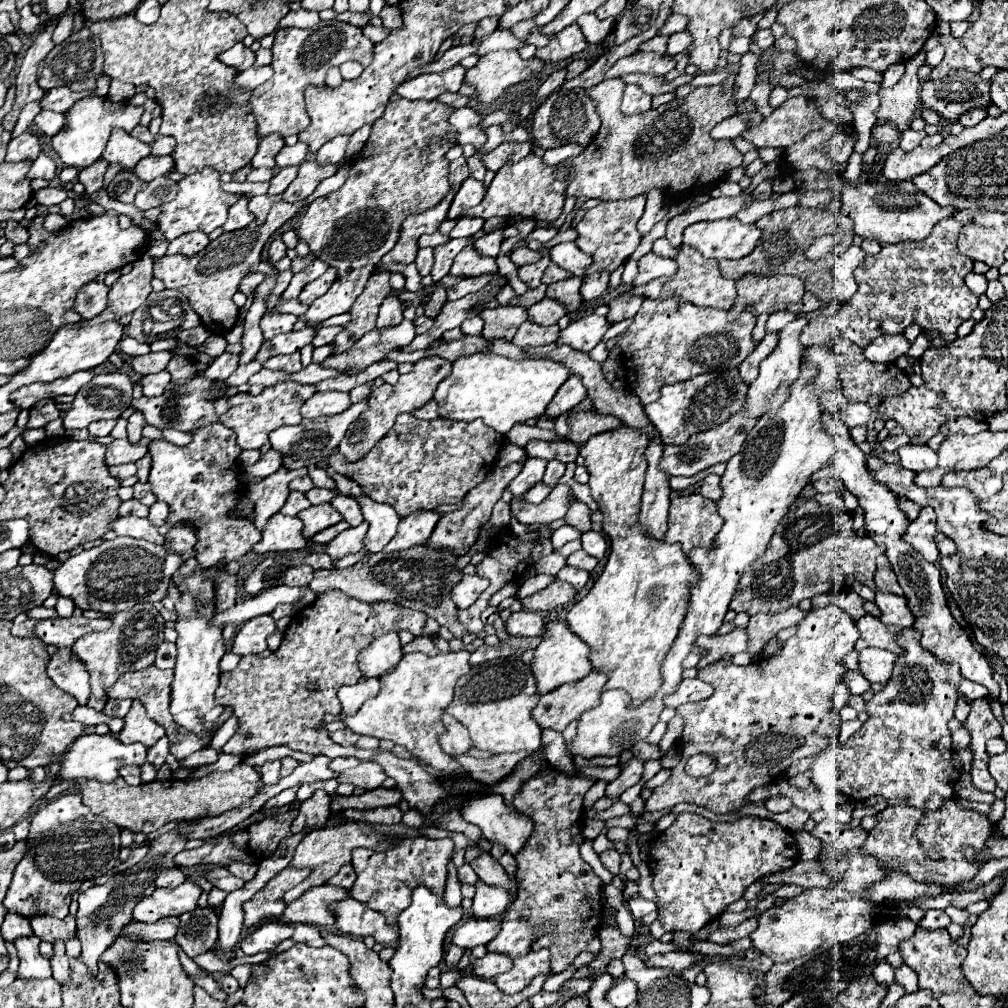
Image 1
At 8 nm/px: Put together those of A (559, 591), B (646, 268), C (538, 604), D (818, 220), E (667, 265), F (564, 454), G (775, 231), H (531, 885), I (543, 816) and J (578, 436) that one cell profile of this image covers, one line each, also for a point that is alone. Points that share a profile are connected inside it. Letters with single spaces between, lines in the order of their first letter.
A C
B E
D G
F
H I
J

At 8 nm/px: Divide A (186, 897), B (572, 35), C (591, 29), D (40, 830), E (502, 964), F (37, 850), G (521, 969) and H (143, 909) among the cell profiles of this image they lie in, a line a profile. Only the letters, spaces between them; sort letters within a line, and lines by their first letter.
A H
B
C
D F
E
G

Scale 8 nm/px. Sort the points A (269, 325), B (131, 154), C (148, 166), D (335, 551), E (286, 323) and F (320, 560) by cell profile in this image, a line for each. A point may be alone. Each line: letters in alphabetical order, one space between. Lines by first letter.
A E
B
C
D
F

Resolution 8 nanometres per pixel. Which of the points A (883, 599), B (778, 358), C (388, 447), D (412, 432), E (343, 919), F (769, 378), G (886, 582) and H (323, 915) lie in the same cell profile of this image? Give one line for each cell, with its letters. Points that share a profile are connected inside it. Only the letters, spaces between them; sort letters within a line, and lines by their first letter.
A
B F
C D
E
G
H

